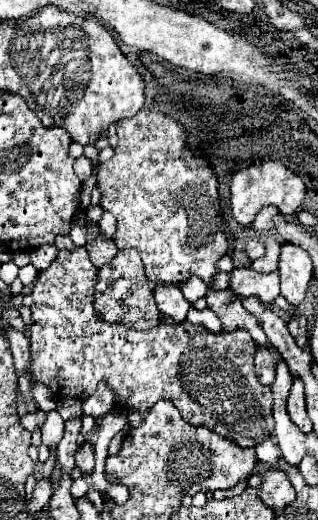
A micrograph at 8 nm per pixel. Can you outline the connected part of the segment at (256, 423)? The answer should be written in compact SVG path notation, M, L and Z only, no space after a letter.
M84 248L62 250L52 264L38 272L33 293L42 292L42 300L34 298L32 304L32 378L48 386L54 398L80 398L86 400L94 394L100 382L108 382L118 396L122 408L150 410L158 400L172 400L180 408L182 418L190 424L206 424L210 430L224 438L234 440L238 446L256 446L272 434L272 392L270 386L258 382L254 374L256 344L244 330L212 334L200 324L184 320L182 324L160 322L152 332L138 332L124 324L108 324L94 310L96 266L90 262Z

